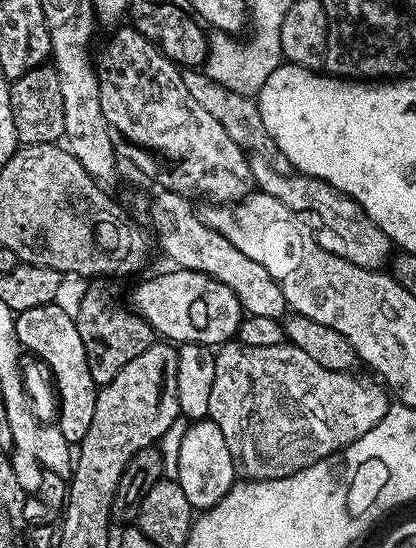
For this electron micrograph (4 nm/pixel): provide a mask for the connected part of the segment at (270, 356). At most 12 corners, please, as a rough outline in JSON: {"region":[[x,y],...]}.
{"region":[[288,343],[215,353],[208,420],[242,478],[367,435],[380,384]]}

